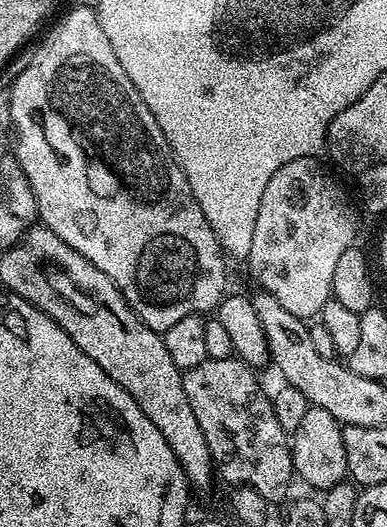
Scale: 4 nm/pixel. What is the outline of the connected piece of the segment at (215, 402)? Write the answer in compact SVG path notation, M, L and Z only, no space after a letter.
M207 358L183 372L182 389L186 389L186 401L190 401L190 409L194 409L194 418L202 429L202 437L206 437L219 478L221 475L228 483L256 490L269 504L276 505L279 499L287 497L288 486L294 483L292 444L289 432L284 431L282 425L278 425L278 417L274 417L269 392L260 388L256 375L257 372L241 359Z

